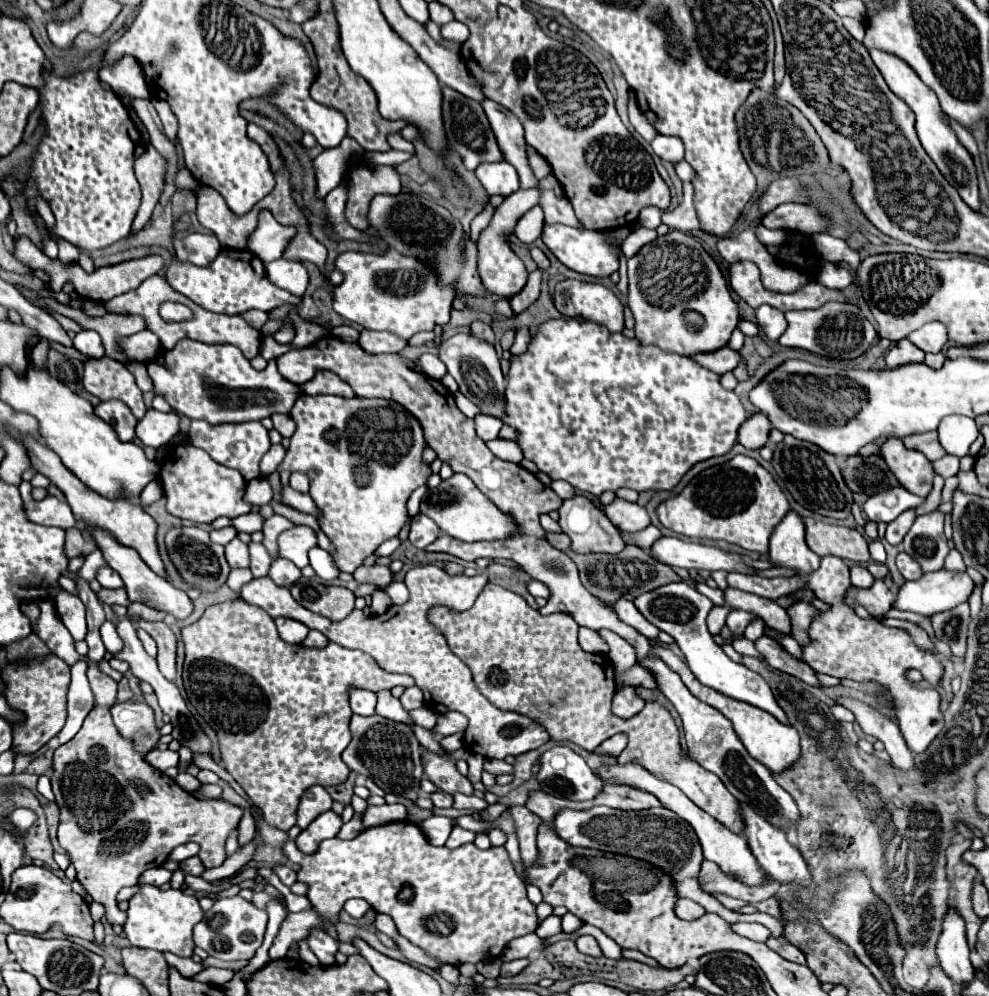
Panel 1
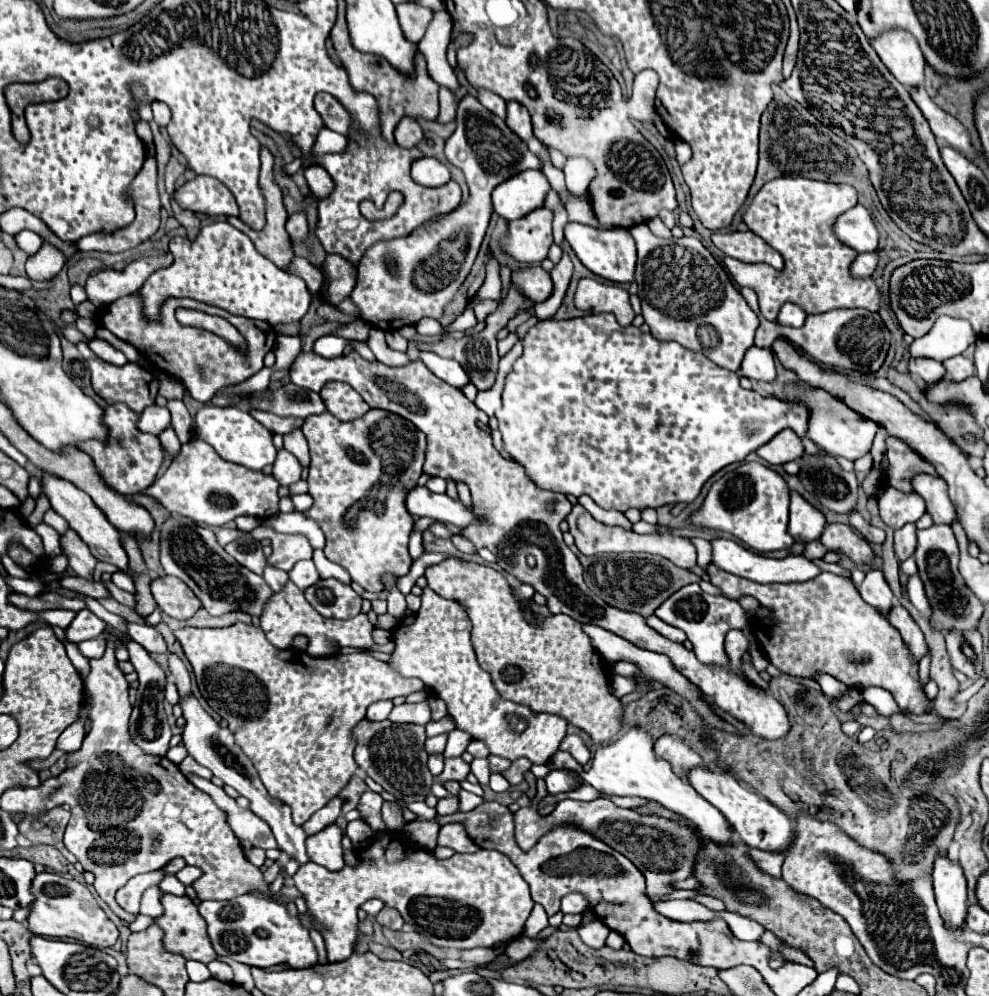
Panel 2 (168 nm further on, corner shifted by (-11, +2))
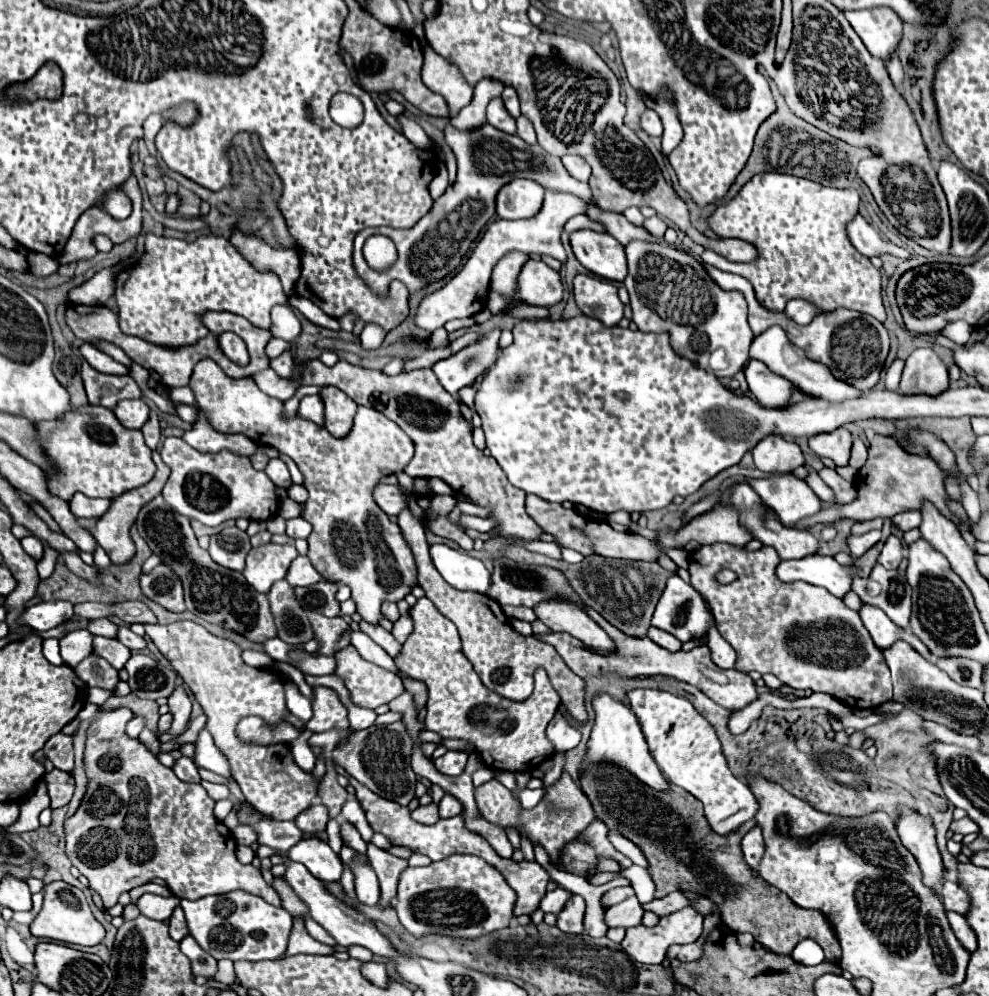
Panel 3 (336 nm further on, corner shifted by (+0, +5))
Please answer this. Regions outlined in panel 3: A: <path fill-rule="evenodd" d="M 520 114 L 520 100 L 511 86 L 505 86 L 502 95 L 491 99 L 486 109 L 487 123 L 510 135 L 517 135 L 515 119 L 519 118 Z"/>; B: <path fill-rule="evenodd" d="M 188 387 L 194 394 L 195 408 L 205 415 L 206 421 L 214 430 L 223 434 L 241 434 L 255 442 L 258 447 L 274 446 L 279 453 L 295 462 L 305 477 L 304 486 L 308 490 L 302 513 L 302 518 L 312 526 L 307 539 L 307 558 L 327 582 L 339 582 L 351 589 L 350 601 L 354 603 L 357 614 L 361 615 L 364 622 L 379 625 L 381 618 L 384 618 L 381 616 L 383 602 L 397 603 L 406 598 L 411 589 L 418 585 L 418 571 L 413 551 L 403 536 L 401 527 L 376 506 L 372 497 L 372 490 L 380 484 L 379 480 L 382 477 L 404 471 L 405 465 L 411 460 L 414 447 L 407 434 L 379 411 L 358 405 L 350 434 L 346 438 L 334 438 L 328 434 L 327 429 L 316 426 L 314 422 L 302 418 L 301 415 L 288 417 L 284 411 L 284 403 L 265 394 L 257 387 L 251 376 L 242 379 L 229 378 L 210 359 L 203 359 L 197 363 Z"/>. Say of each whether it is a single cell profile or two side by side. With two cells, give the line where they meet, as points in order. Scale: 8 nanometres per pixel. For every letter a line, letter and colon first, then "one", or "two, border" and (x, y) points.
A: two, border (499, 97), (502, 99), (507, 111), (516, 118)
B: one

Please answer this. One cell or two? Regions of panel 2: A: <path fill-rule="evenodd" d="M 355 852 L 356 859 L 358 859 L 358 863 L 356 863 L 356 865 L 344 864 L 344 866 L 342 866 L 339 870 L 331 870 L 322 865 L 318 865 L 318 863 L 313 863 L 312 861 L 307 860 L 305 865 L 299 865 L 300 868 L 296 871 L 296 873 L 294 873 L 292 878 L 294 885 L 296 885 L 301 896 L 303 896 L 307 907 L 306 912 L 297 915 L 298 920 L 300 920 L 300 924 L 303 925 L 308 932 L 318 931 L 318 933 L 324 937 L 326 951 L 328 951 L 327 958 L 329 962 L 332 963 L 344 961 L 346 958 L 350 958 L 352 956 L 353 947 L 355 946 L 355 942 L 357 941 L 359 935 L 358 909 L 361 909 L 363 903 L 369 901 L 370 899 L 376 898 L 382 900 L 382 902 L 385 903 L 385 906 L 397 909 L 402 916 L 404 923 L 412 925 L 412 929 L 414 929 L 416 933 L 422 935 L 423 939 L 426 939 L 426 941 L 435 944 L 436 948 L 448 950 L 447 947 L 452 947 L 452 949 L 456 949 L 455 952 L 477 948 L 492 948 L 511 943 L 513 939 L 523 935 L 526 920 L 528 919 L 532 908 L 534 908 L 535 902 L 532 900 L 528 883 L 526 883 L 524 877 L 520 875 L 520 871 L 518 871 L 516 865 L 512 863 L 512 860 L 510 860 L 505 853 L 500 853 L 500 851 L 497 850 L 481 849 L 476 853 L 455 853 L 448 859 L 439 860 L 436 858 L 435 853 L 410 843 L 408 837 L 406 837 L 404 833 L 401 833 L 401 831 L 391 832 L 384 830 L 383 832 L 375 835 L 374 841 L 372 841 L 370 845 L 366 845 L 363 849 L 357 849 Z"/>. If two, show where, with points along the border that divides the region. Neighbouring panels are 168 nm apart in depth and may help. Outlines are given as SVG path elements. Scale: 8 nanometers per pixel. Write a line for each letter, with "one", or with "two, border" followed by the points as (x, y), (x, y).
A: one

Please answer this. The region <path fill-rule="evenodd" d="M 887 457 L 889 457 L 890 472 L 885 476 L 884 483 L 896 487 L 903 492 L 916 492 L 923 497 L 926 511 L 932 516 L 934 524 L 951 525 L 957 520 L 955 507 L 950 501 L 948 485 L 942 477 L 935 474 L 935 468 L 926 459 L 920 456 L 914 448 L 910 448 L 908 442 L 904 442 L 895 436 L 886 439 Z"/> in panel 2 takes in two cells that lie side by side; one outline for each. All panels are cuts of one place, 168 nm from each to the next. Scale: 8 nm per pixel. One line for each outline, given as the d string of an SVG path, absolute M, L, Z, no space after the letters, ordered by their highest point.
M895 436L886 439L887 457L890 472L885 476L884 483L896 487L903 492L913 492L910 483L912 476L918 472L935 474L935 468L920 456L908 442Z
M918 472L910 481L913 492L923 497L926 511L932 516L934 524L951 525L957 520L955 507L950 501L948 485L938 474Z

